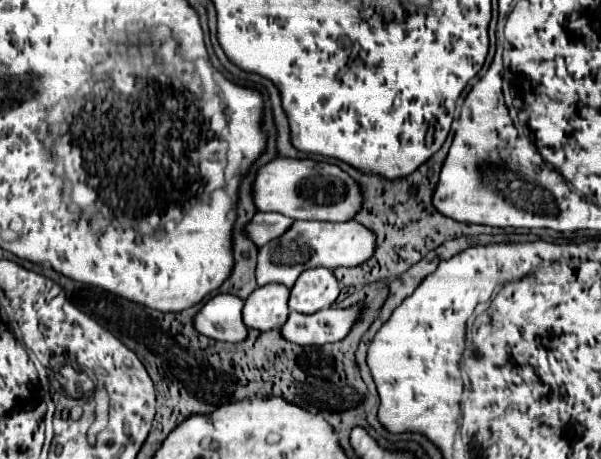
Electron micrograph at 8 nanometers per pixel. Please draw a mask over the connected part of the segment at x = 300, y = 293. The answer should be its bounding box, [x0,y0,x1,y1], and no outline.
[289,269,339,313]

